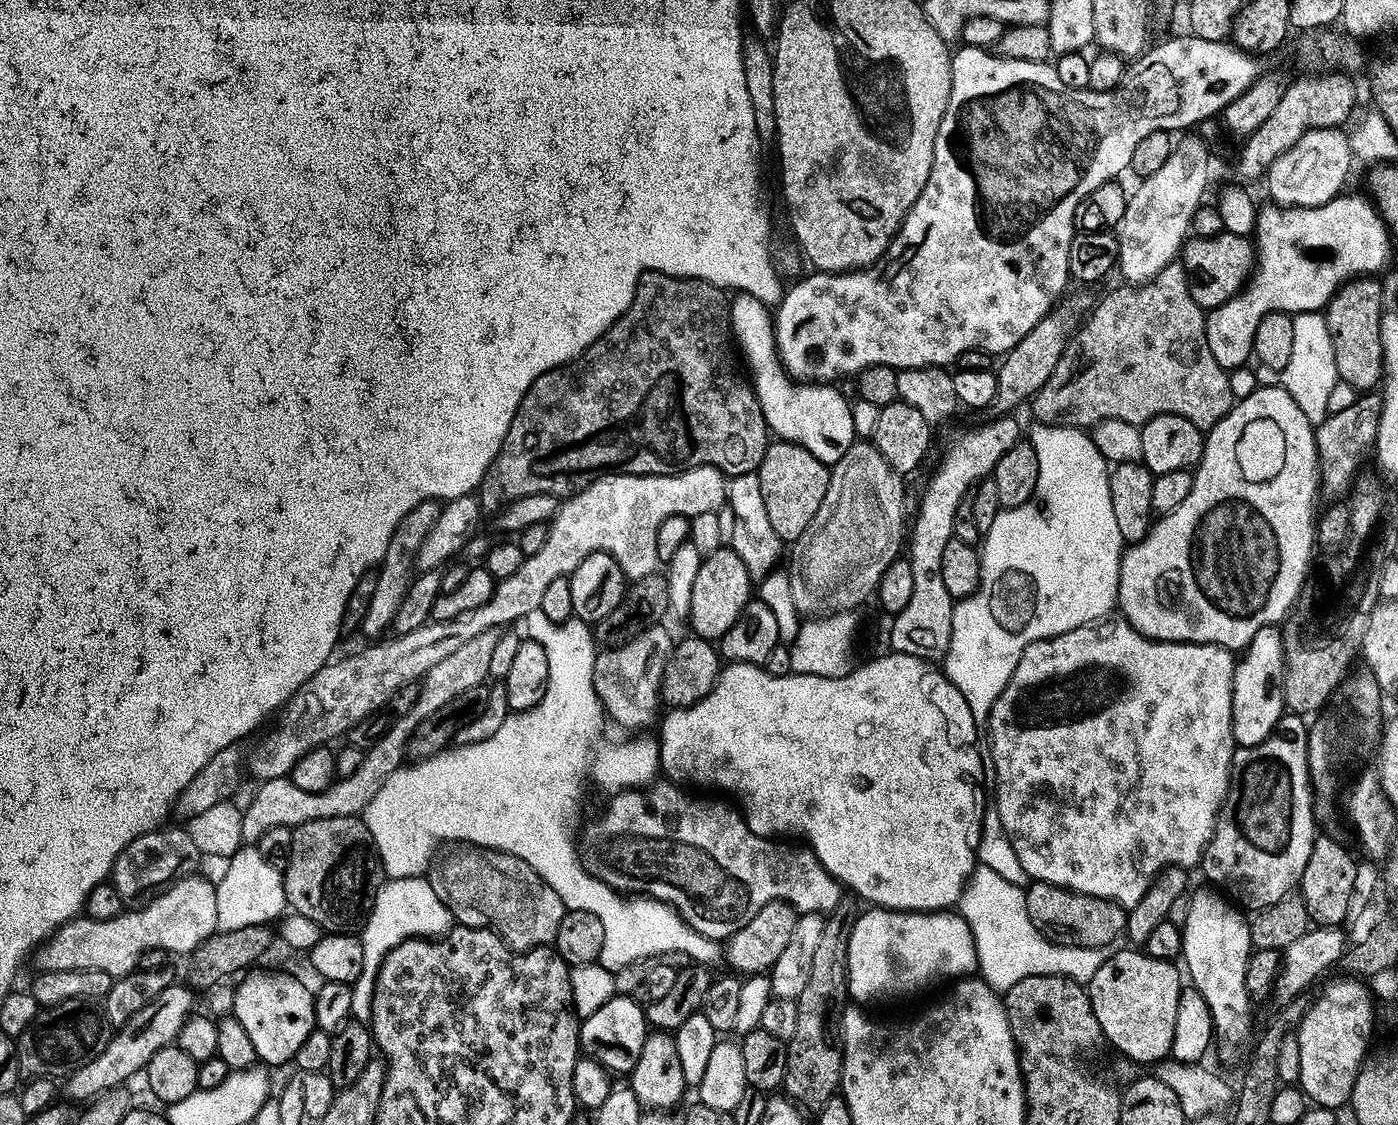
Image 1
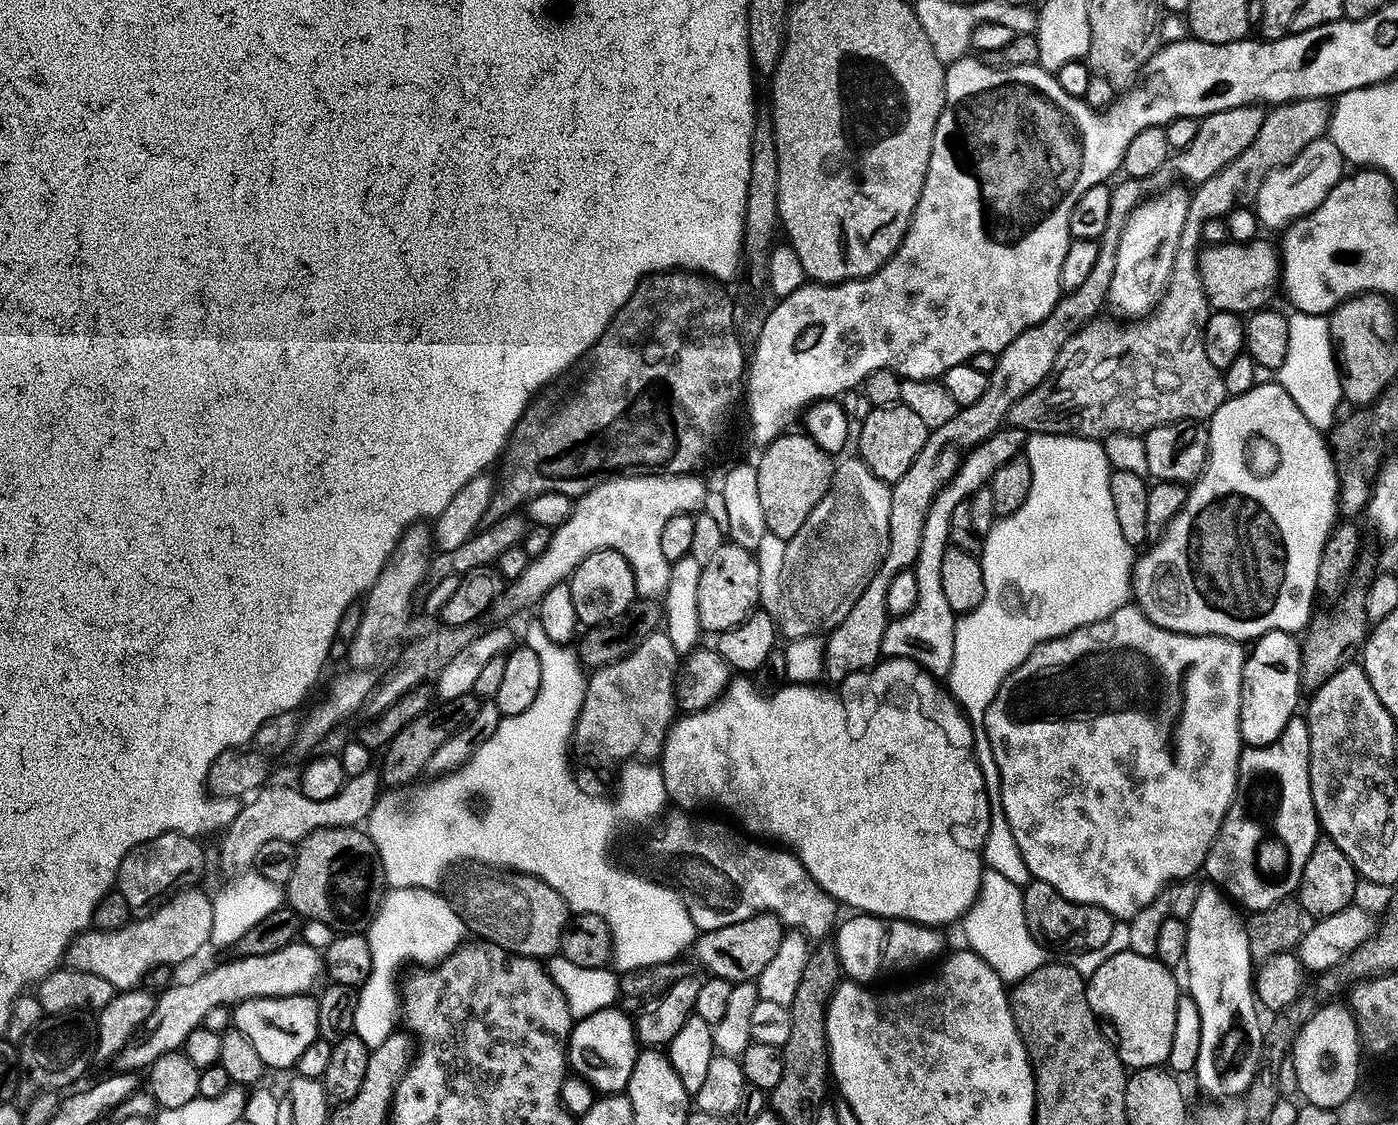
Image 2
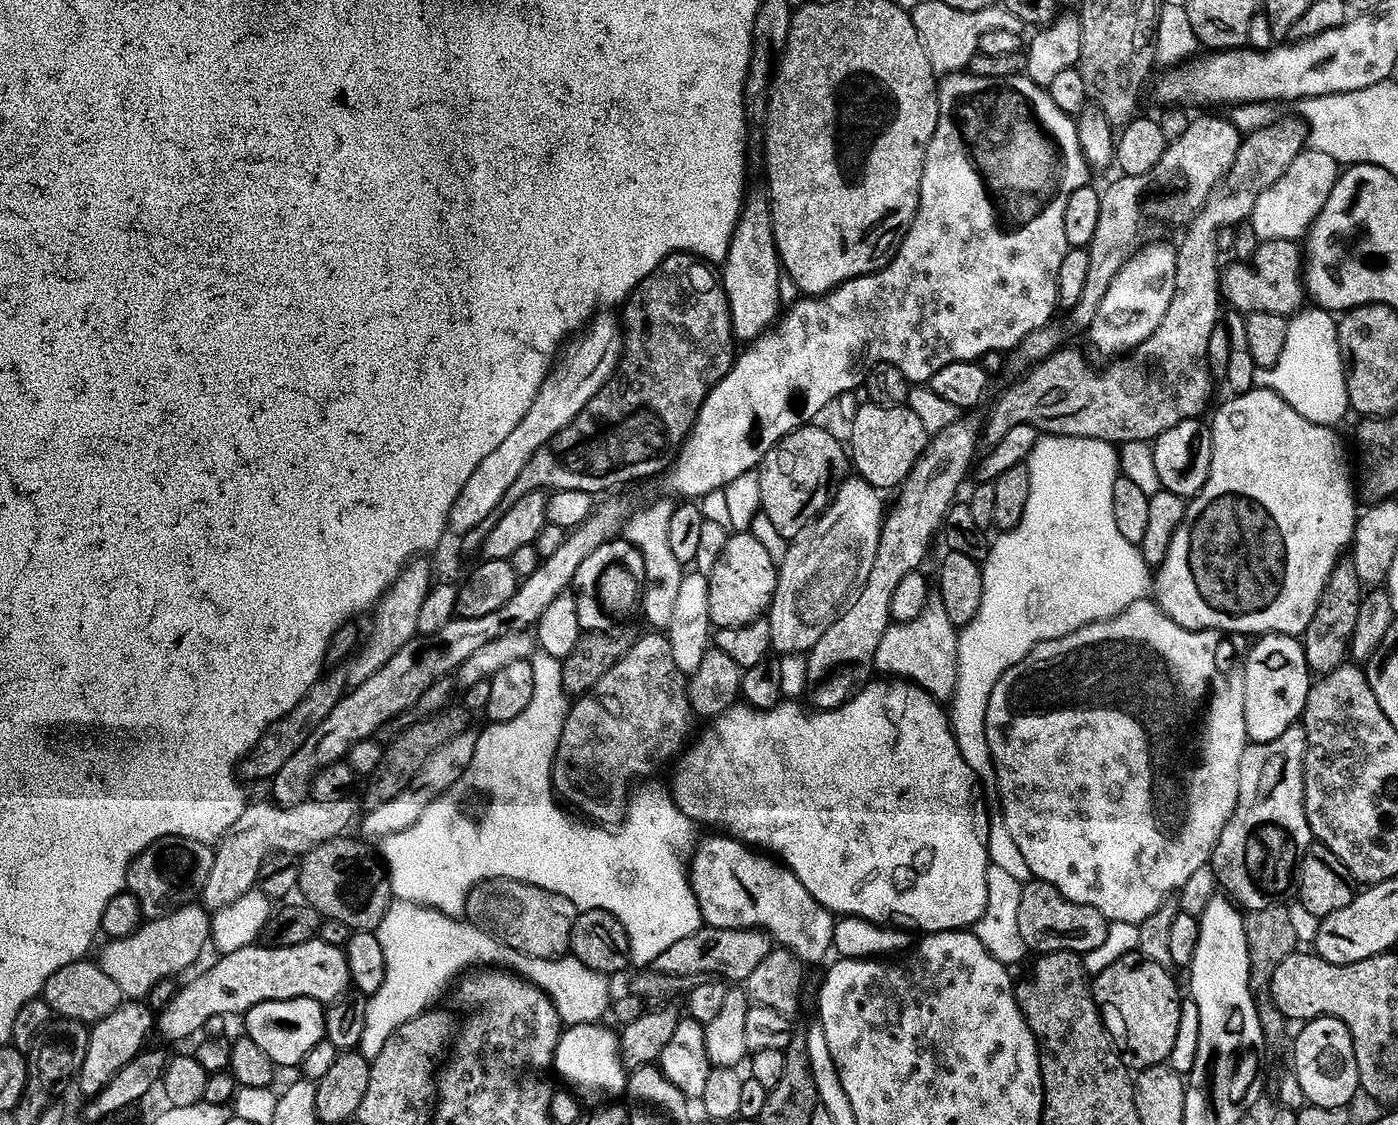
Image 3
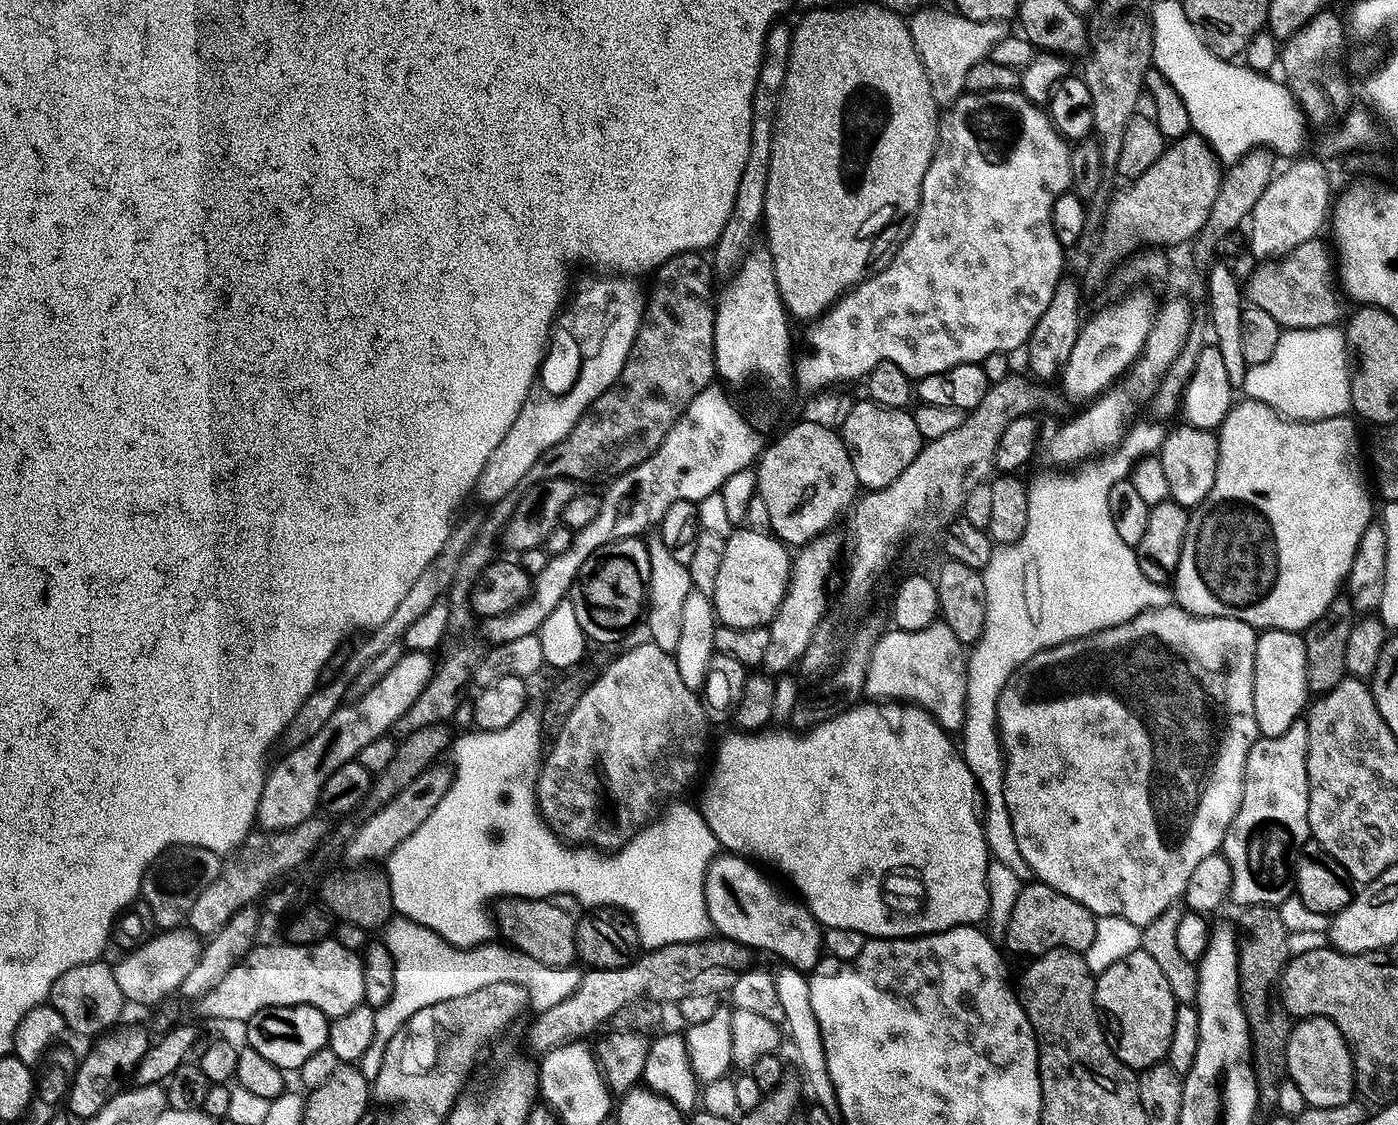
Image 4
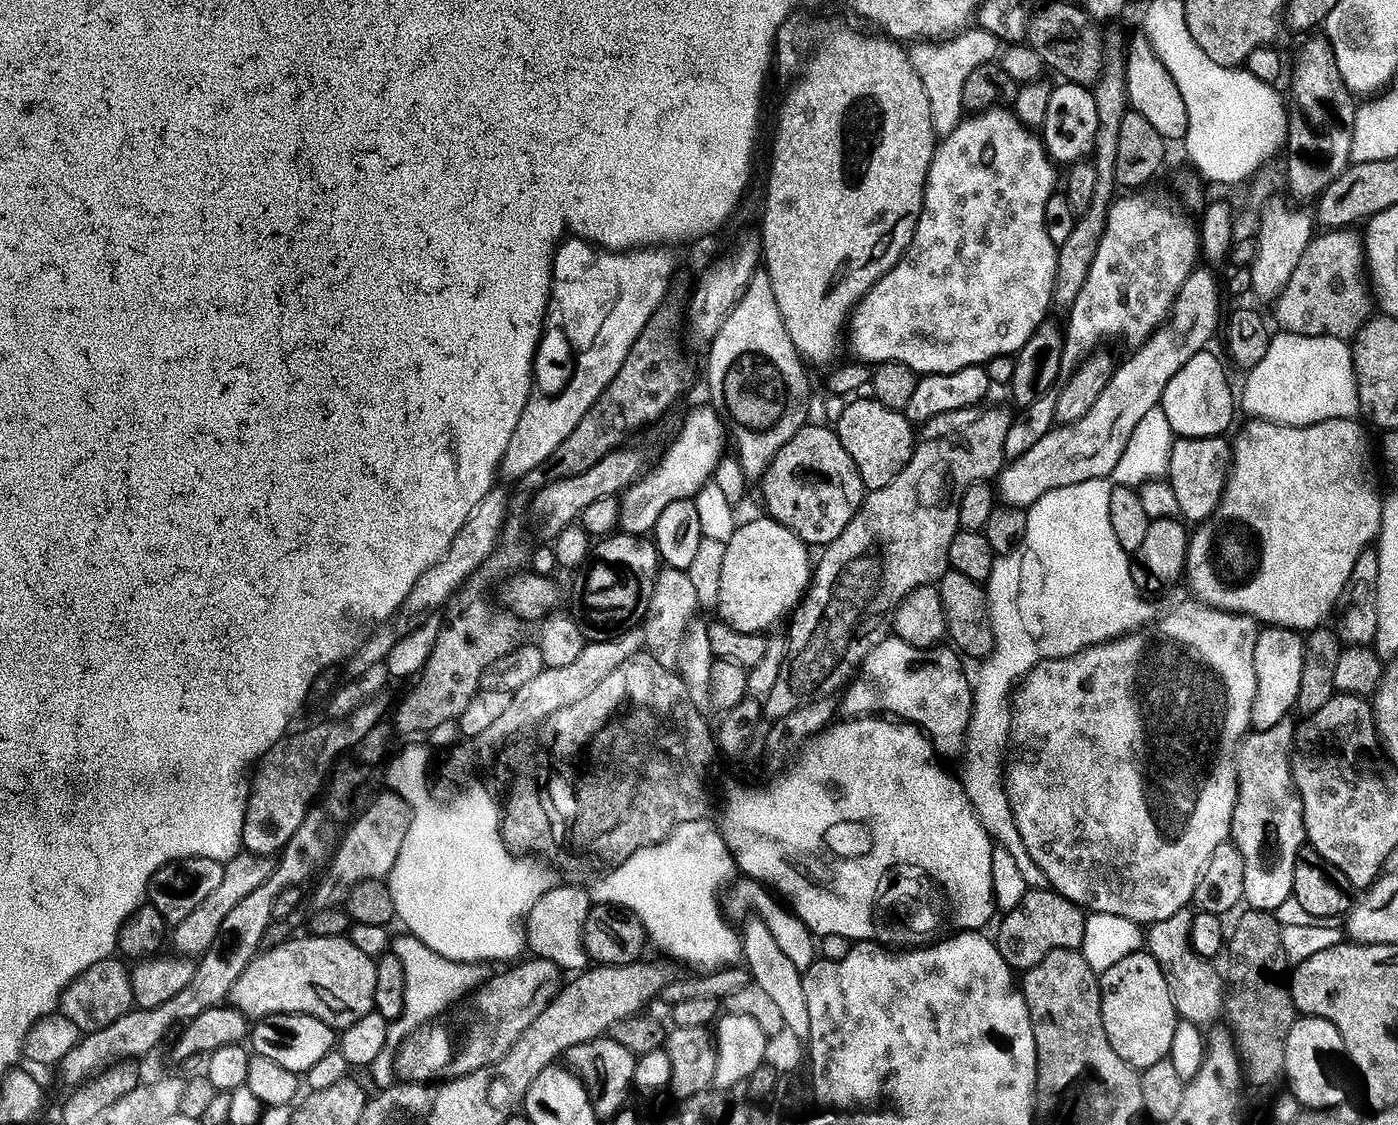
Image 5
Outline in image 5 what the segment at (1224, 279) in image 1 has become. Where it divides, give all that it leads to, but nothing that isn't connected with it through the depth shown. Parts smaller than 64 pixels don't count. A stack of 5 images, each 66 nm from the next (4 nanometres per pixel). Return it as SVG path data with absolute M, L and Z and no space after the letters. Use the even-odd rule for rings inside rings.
M1348 228L1324 230L1313 235L1306 246L1290 282L1282 289L1281 294L1271 305L1270 310L1276 315L1275 327L1281 332L1302 334L1303 336L1333 336L1342 341L1356 335L1356 332L1370 319L1370 288L1366 283L1366 261L1364 258L1364 241L1355 231Z

